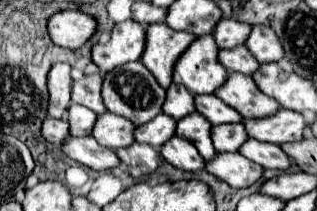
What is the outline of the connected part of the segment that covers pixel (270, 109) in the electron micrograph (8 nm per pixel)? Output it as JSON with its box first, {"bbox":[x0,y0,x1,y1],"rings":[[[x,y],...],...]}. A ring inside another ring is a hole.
{"bbox":[215,73,281,119],"rings":[[[229,73],[227,83],[223,83],[223,87],[215,91],[215,95],[233,109],[237,109],[245,119],[265,119],[281,109],[275,99],[259,91],[249,75]]]}

